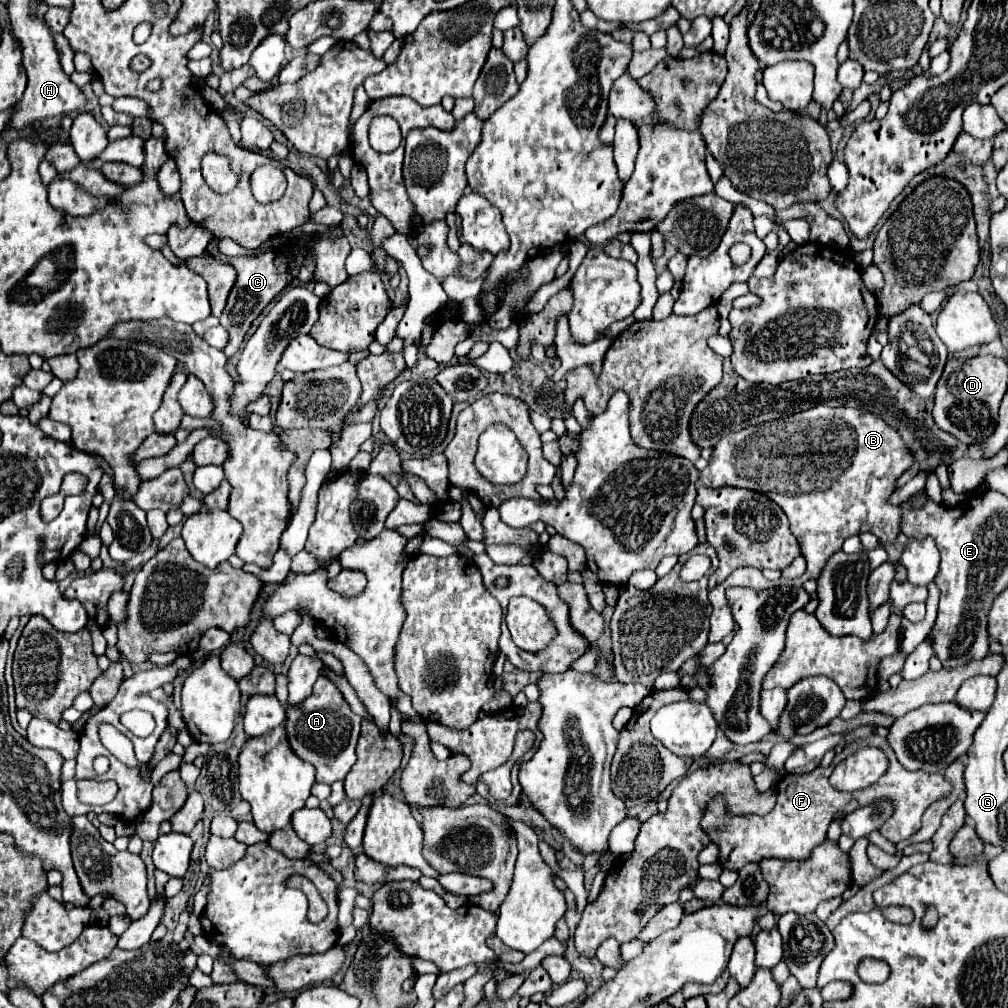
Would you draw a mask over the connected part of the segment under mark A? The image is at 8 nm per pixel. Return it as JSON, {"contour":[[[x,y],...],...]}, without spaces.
{"contour":[[[326,677],[314,683],[312,695],[300,705],[286,709],[286,737],[292,751],[316,767],[316,781],[332,785],[348,775],[356,763],[356,743],[360,735],[360,715],[356,715],[340,689]]]}

